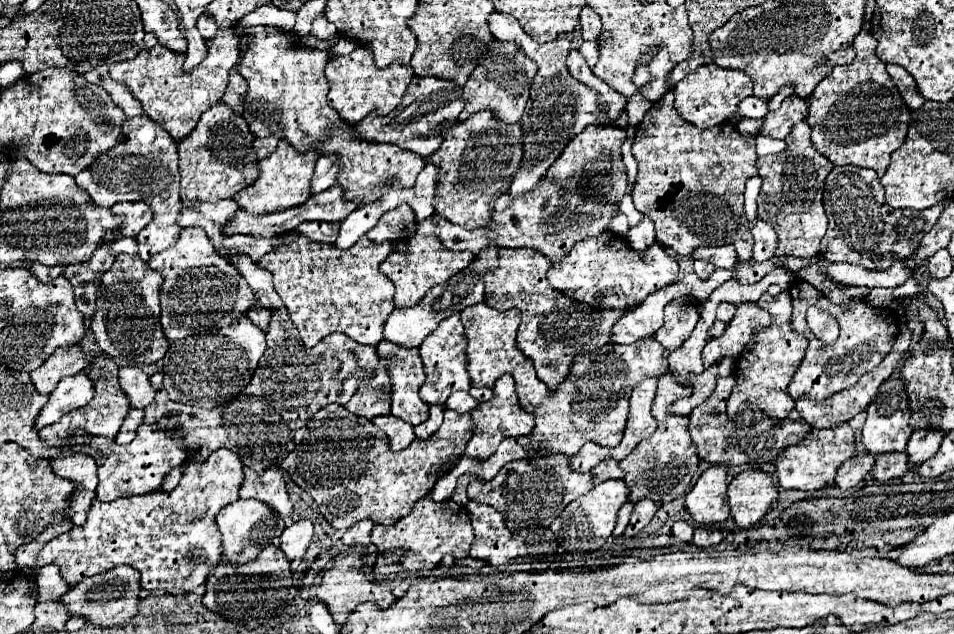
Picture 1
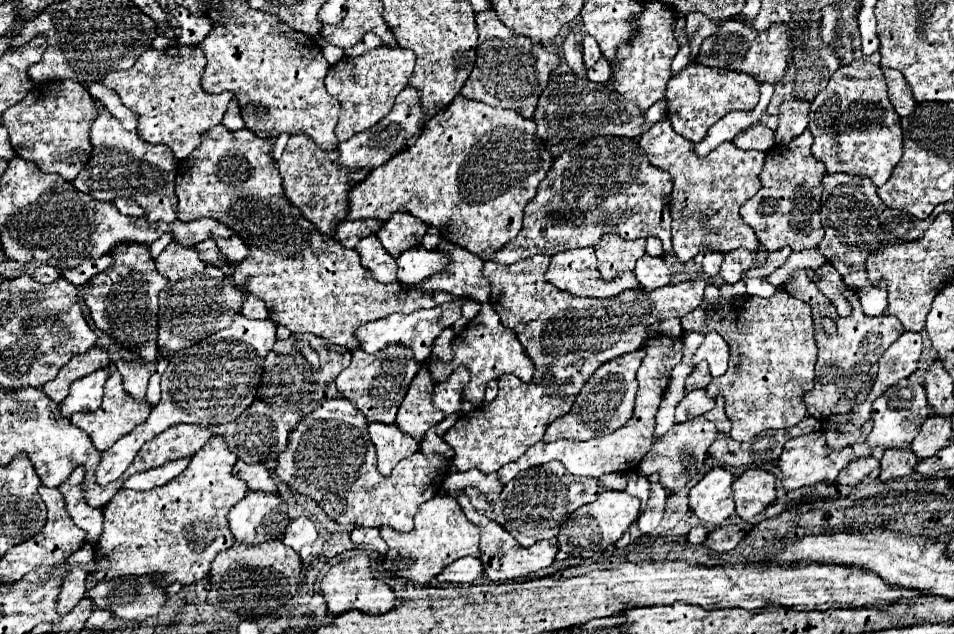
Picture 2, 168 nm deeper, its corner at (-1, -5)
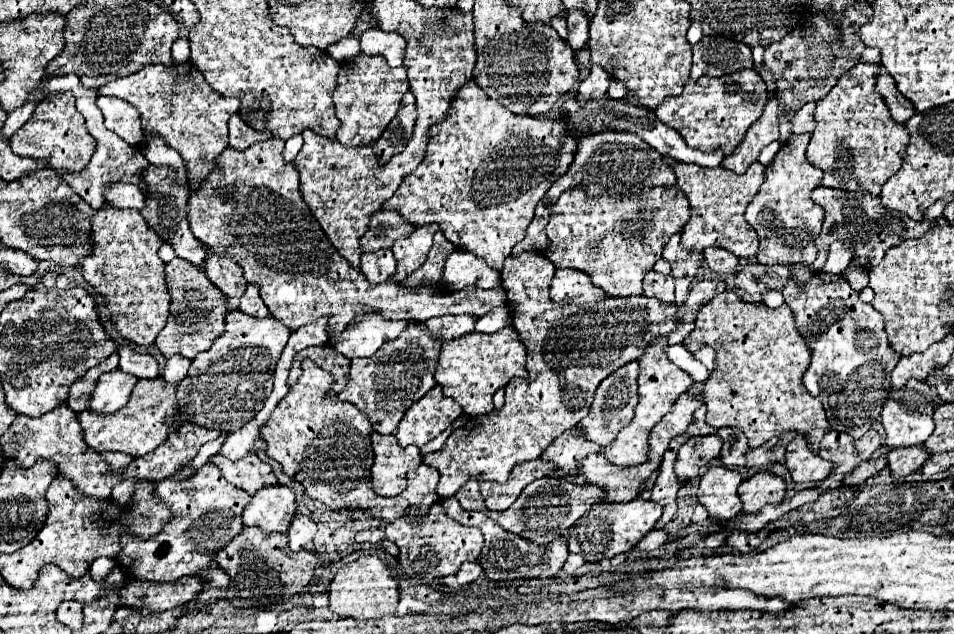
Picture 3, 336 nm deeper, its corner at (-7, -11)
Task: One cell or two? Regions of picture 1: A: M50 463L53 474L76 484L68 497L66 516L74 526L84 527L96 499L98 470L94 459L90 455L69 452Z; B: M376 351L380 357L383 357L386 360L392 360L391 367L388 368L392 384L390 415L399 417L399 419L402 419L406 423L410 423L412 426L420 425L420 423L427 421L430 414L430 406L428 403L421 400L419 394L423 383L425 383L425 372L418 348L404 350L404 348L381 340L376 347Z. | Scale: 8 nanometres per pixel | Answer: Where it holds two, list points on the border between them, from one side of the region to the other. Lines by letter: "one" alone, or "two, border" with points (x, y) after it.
A: one
B: one

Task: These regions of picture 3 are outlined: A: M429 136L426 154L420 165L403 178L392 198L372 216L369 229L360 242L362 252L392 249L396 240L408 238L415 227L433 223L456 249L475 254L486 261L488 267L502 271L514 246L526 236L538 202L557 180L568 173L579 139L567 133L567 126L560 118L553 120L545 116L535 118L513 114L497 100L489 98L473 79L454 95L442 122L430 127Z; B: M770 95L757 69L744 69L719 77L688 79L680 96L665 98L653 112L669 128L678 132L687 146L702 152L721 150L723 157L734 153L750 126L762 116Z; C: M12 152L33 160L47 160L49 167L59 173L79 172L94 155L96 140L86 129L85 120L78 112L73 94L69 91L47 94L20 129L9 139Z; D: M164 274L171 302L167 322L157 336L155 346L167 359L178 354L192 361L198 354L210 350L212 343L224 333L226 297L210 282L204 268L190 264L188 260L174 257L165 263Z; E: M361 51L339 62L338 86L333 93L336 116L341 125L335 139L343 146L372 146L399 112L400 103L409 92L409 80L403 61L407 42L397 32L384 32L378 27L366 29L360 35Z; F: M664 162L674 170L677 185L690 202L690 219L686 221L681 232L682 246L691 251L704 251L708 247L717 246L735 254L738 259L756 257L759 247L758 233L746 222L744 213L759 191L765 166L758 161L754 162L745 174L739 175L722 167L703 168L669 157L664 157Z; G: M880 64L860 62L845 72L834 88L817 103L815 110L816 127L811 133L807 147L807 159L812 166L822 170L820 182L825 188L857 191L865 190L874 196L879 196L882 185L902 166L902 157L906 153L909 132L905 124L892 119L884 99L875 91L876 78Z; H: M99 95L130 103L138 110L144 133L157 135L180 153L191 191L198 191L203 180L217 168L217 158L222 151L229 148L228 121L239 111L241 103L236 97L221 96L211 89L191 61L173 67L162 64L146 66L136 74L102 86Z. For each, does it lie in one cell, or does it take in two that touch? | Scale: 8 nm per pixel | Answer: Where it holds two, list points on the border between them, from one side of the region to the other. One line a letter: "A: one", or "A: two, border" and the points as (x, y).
A: two, border (382, 209), (393, 209), (414, 227)
B: one
C: one
D: one
E: two, border (361, 52), (380, 54), (392, 67), (402, 65)
F: one
G: one
H: one

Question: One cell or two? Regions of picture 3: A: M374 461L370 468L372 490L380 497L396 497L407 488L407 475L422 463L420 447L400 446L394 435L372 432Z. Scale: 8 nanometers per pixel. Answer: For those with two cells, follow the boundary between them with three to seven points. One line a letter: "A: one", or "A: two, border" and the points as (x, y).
A: one

